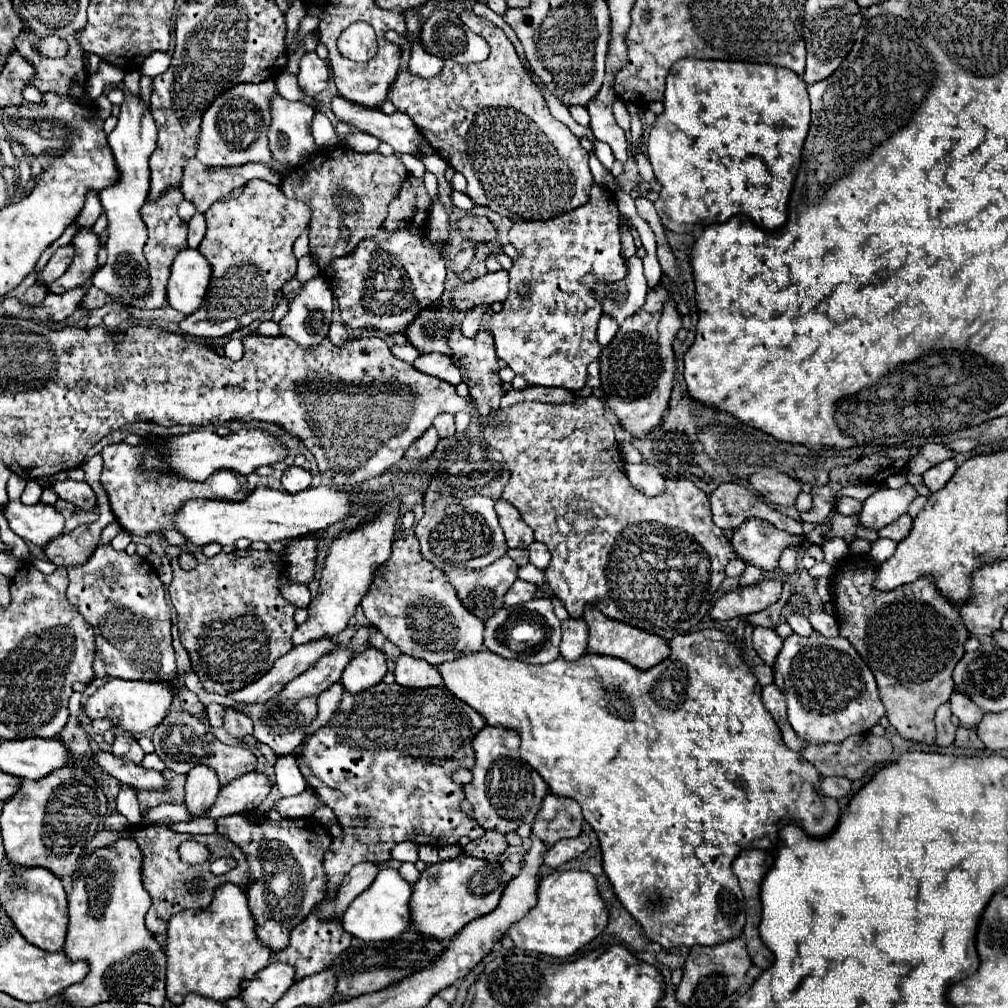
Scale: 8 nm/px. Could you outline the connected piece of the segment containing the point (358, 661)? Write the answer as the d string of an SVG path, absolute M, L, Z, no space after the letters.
M368 646L364 654L354 656L342 674L342 684L348 692L356 694L378 684L386 674L386 656L382 650Z

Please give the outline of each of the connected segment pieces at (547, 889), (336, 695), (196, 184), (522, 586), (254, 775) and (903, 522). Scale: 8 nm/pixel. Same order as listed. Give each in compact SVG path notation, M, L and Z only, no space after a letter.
M554 870L540 880L538 904L508 930L508 936L520 950L566 958L592 942L606 924L608 908L598 892L596 878L582 870Z
M336 682L332 684L328 690L324 690L324 694L320 696L320 699L317 699L318 714L308 727L308 736L310 736L312 732L316 732L318 726L330 722L336 706L338 706L338 702L340 702L340 698L342 698L342 692L344 692L342 684Z
M196 158L188 160L186 162L186 168L184 168L184 180L182 180L182 194L184 194L184 200L192 202L194 208L198 212L206 212L216 200L222 200L228 192L236 190L236 188L242 188L248 180L254 180L254 178L260 178L260 180L266 180L270 184L280 184L282 178L272 172L266 164L244 164L244 166L226 166L226 168L208 168L208 166L202 166Z
M516 580L512 584L512 588L504 594L504 606L514 606L514 604L524 604L528 600L534 598L536 586L524 582L524 580Z
M248 772L228 786L224 786L218 794L218 800L204 812L204 818L222 818L228 814L240 814L254 810L262 804L262 800L270 794L272 782L264 772Z
M904 514L904 516L900 516L896 522L888 524L886 528L882 528L882 530L878 532L878 536L880 536L880 538L890 538L890 540L894 540L894 542L900 542L902 538L908 536L910 530L912 530L912 518L910 518L908 514Z

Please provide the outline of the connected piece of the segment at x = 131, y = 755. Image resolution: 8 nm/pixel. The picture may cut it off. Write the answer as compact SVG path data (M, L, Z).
M116 736L112 742L112 754L120 756L124 760L132 760L134 764L140 764L144 758L144 752L140 748L140 744L134 738L128 736Z

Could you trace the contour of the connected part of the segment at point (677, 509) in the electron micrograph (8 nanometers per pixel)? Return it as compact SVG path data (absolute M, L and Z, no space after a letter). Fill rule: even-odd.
M588 396L588 398L576 398L570 404L544 404L544 402L520 402L514 404L510 408L502 408L496 412L496 418L484 428L484 438L490 446L494 446L496 450L502 452L508 468L512 470L512 478L508 482L508 486L504 488L502 498L508 500L524 518L524 522L534 530L534 536L538 542L546 544L550 554L552 554L552 562L546 568L546 580L550 590L554 592L554 596L564 604L564 608L568 610L568 614L572 618L582 618L582 610L586 604L594 604L606 618L610 620L618 620L624 624L630 624L634 628L646 630L650 634L656 634L664 640L672 640L676 634L686 634L692 628L696 628L702 618L710 612L712 602L714 602L714 594L720 588L722 580L726 578L724 568L730 560L736 558L730 540L722 534L722 530L718 526L714 526L712 522L712 514L710 514L710 502L708 496L694 486L694 482L684 480L684 478L668 478L666 480L666 492L660 496L644 496L640 494L626 478L624 474L624 462L614 438L614 428L612 424L606 420L604 416L604 406L602 400L596 396Z

